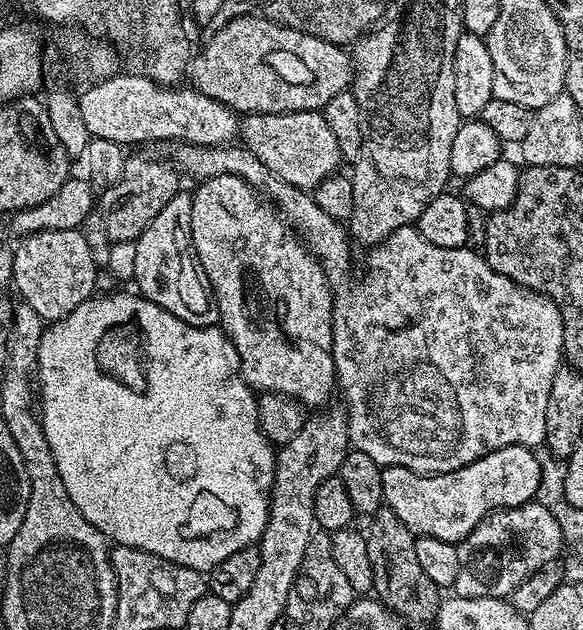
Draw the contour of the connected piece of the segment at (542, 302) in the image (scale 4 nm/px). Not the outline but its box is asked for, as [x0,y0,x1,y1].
[174,144,565,473]

